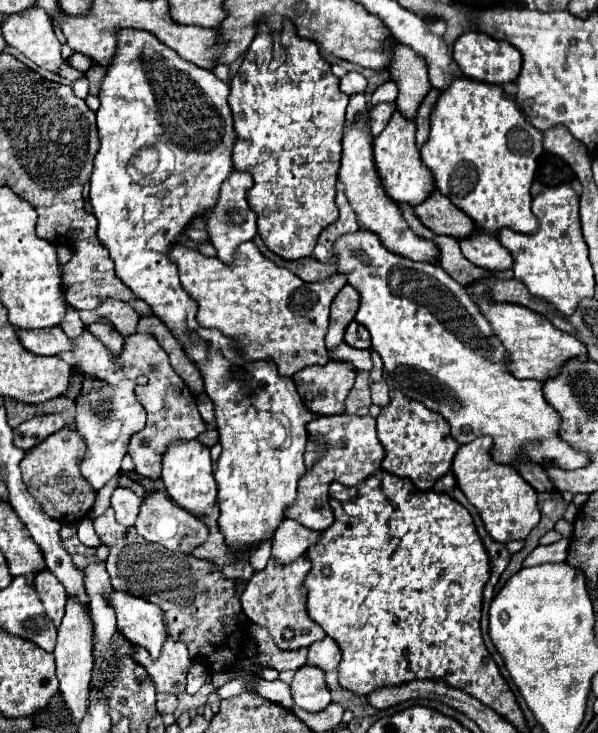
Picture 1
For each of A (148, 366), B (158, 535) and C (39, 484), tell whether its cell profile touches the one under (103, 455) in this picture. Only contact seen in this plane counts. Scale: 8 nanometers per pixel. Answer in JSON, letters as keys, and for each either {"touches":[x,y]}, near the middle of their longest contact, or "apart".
{"A":{"touches":[139,401]},"B":"apart","C":{"touches":[81,458]}}

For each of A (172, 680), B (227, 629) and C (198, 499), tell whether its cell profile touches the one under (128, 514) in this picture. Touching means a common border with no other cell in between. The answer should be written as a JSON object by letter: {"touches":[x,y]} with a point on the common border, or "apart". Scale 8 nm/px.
{"A":"apart","B":{"touches":[117,520]},"C":"apart"}

